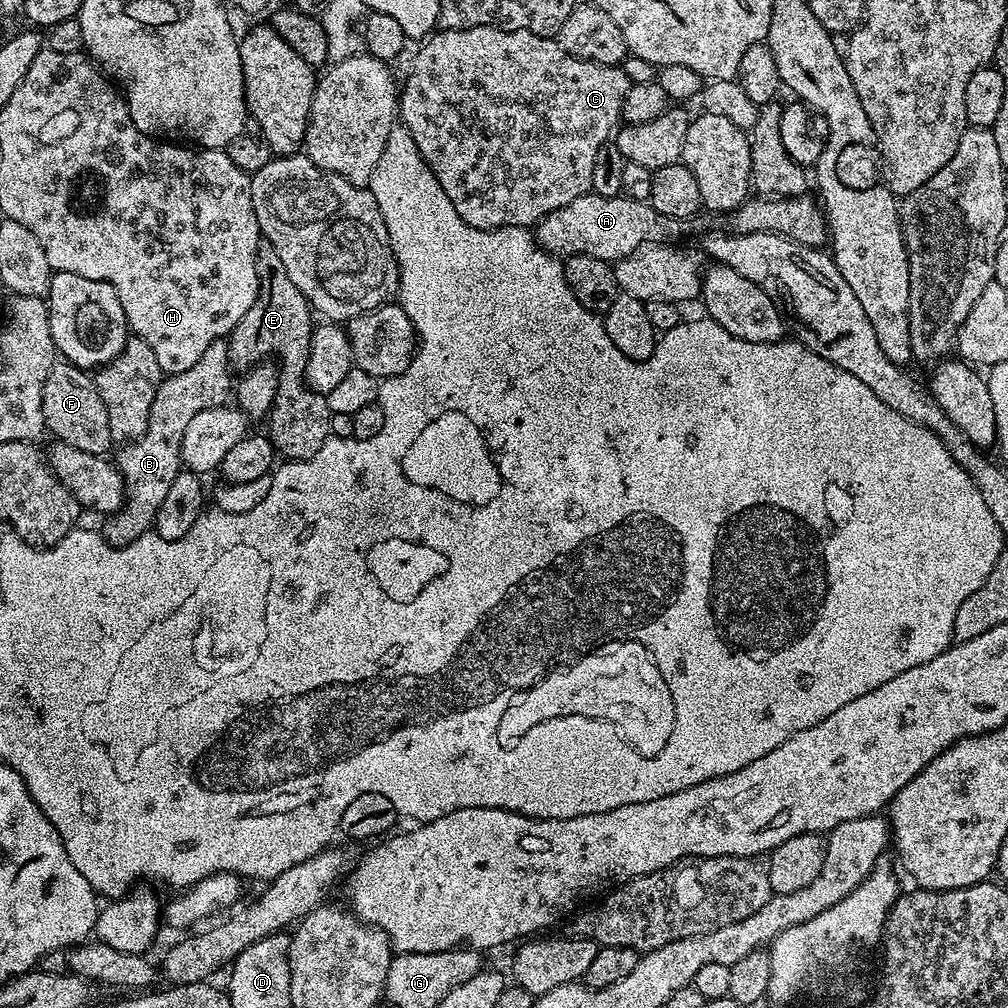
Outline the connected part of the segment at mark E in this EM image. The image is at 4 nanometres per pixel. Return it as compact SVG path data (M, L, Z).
M263 238L255 256L255 270L258 274L258 298L254 298L254 306L242 314L242 322L238 322L232 335L227 337L228 359L233 369L247 370L265 363L272 355L280 356L280 385L276 390L276 402L272 405L266 432L273 448L281 457L285 456L285 461L307 462L311 456L318 454L318 450L322 450L322 442L328 440L332 416L327 395L312 391L304 378L312 341L314 309L302 290L290 282L278 252Z

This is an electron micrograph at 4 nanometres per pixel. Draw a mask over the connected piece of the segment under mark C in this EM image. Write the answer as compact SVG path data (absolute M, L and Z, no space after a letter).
M490 26L436 30L417 48L420 49L412 60L412 69L409 70L404 84L402 80L402 87L398 92L398 120L410 134L410 138L414 138L428 169L438 178L442 190L446 190L446 198L454 202L454 210L458 210L458 214L470 227L491 230L518 226L531 229L539 224L546 214L566 206L566 202L574 202L574 198L587 194L594 178L594 157L604 144L609 143L614 129L621 123L622 102L626 102L626 94L630 94L630 86L633 84L632 79L624 73L623 67L599 64L593 60L580 60L577 56L571 56L560 45L559 39L551 35L539 36L526 30L506 30Z

